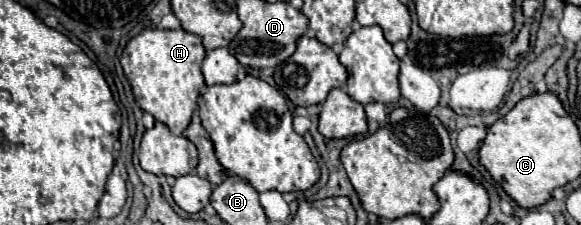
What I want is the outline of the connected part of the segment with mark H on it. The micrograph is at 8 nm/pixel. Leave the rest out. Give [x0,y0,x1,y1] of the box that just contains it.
[120,29,206,135]

